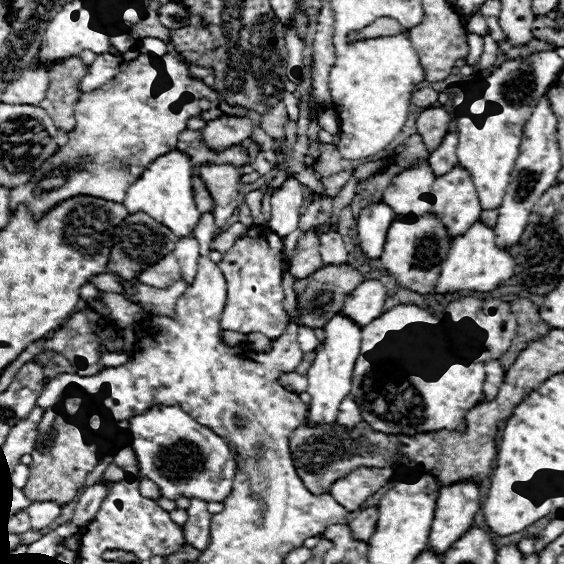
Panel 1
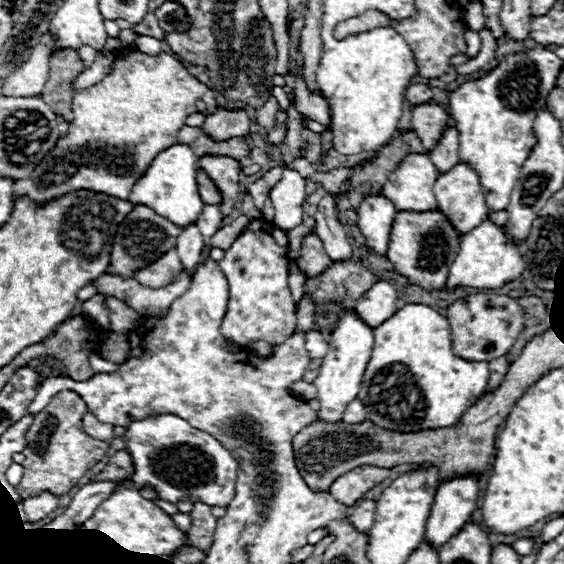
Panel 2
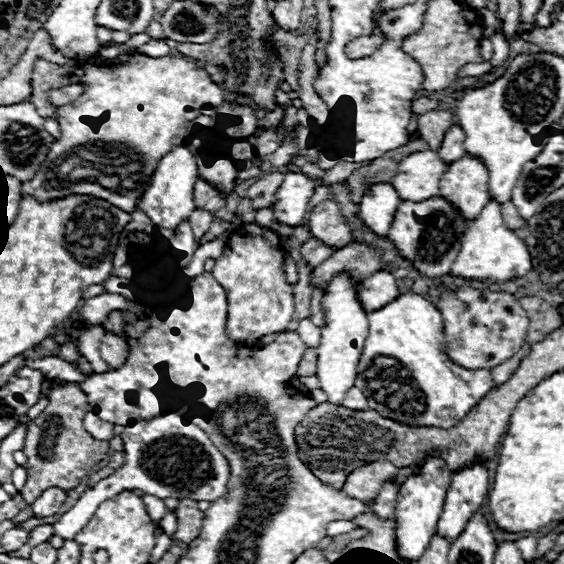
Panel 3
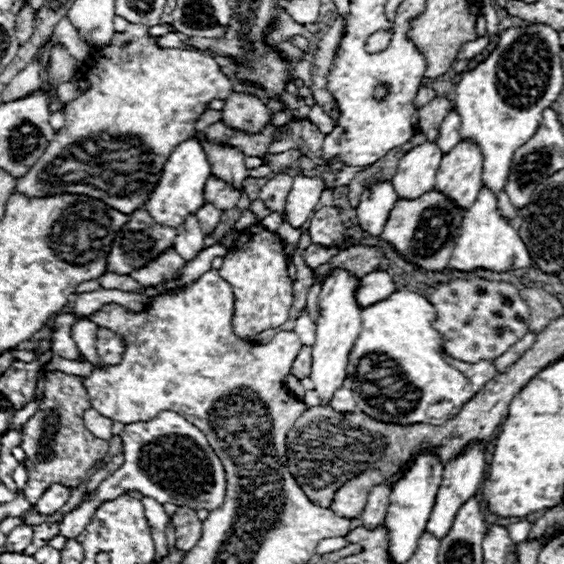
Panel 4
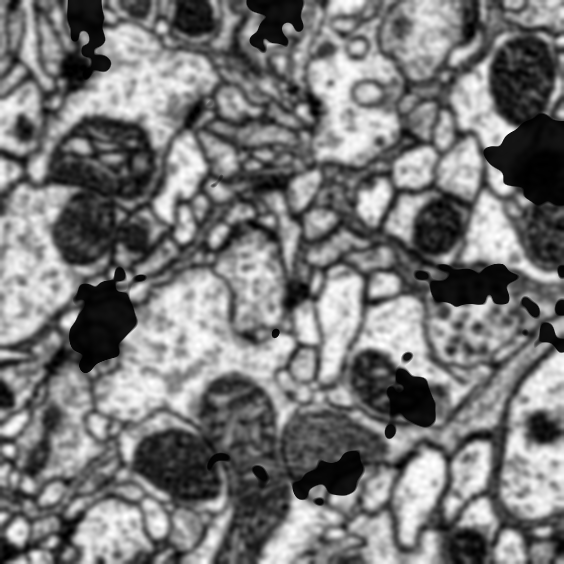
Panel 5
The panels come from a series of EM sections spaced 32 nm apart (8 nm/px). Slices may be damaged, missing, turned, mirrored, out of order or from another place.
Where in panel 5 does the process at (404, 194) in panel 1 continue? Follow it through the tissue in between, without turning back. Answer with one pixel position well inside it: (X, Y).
(414, 170)

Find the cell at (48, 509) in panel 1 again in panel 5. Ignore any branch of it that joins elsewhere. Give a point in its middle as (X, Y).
(53, 492)

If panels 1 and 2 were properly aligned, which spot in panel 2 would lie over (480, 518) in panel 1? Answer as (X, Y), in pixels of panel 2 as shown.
(476, 519)

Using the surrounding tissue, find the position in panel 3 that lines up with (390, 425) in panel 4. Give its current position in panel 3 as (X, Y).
(400, 422)

